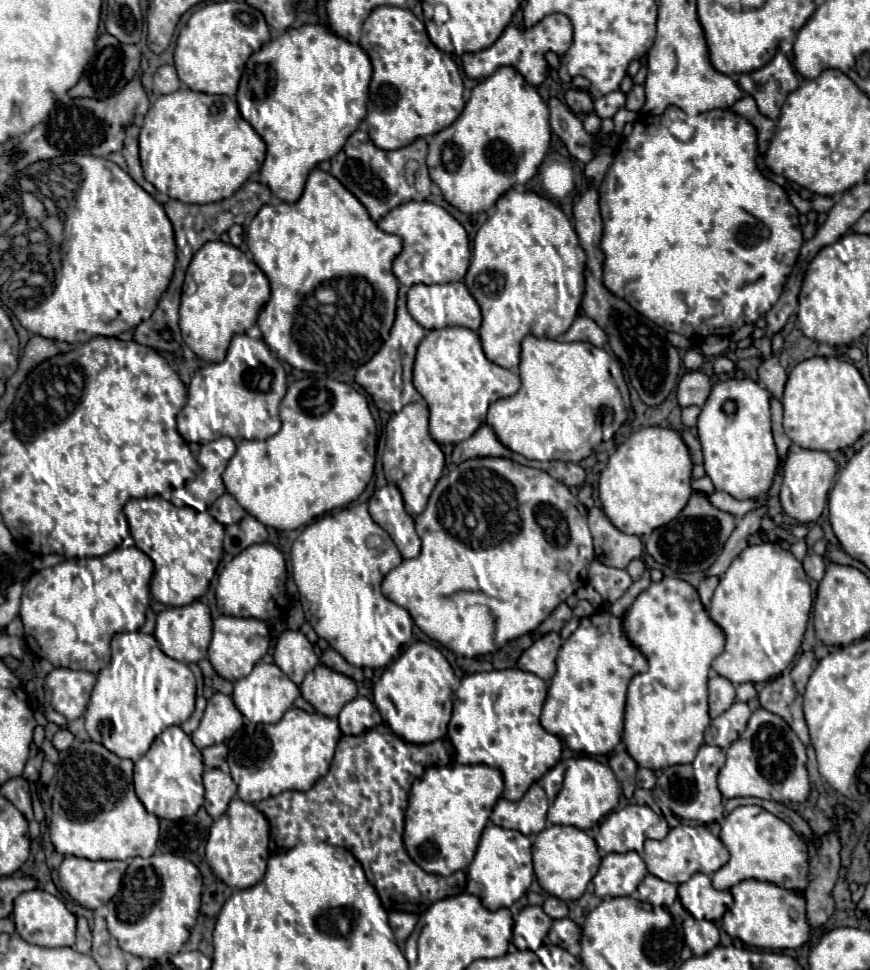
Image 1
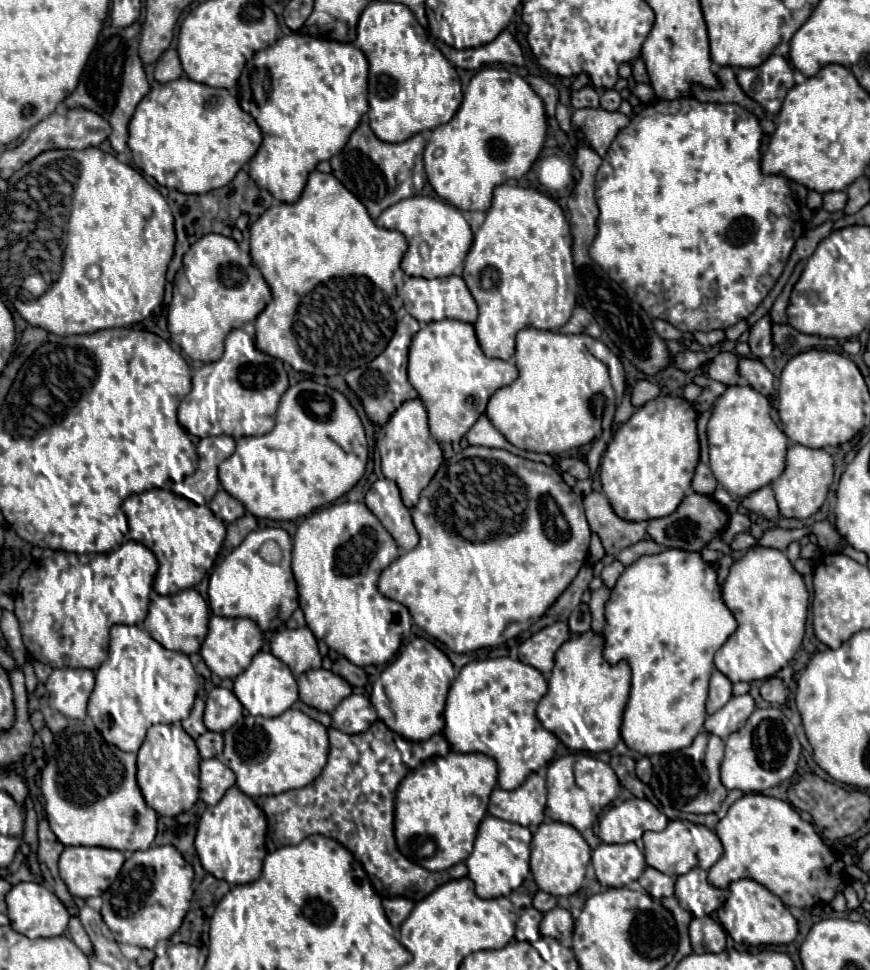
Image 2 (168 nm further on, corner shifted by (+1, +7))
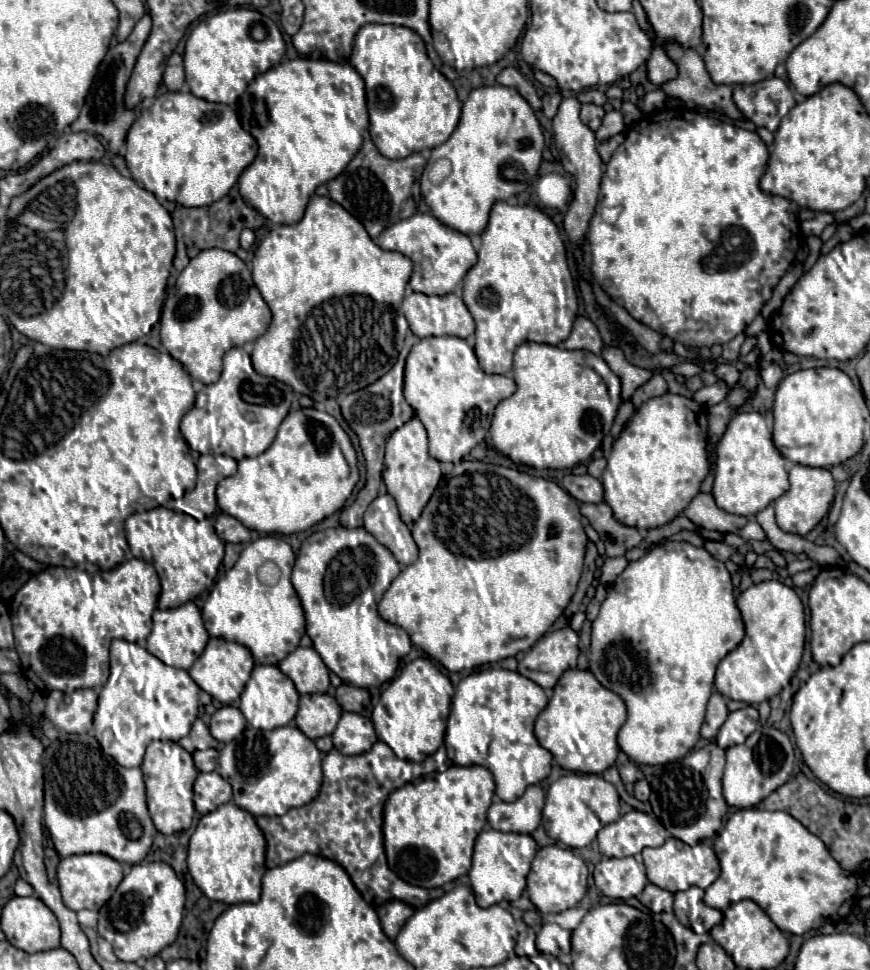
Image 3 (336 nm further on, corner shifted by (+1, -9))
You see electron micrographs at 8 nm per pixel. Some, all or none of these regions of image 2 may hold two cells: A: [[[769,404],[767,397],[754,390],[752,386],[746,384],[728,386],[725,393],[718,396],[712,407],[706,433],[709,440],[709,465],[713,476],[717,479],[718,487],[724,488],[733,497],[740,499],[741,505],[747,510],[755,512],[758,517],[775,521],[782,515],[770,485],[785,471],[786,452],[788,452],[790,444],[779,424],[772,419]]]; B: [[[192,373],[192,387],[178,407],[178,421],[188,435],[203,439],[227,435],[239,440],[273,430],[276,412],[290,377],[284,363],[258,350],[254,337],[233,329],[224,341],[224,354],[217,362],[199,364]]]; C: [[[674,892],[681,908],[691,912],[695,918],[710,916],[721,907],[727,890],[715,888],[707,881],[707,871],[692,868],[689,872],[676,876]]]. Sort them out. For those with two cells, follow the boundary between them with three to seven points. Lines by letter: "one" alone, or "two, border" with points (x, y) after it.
A: two, border (769, 485), (764, 485), (740, 499)
B: one
C: one

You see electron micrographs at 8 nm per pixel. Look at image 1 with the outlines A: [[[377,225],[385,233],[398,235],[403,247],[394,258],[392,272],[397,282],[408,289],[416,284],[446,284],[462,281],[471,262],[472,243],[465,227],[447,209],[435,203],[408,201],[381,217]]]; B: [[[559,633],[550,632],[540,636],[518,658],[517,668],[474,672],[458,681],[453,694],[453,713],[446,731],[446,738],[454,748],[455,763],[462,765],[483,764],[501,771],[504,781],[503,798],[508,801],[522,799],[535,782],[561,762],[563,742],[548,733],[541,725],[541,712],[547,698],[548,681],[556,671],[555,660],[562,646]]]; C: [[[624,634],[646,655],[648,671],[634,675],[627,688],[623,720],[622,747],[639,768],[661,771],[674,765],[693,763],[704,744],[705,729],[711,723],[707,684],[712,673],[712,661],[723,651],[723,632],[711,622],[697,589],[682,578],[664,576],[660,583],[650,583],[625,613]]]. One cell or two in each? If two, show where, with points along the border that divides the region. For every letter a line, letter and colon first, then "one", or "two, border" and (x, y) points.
A: one
B: two, border (517, 668), (533, 672), (547, 681)
C: one

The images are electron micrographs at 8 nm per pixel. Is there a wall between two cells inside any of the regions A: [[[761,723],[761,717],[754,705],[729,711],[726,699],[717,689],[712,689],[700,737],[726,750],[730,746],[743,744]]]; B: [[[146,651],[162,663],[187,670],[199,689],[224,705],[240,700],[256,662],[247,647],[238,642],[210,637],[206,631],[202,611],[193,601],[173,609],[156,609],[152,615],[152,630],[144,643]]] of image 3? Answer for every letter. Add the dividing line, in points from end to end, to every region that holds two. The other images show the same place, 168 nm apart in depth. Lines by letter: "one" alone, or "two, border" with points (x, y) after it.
A: two, border (730, 711), (718, 728), (712, 739), (713, 741)
B: two, border (210, 637), (203, 651), (194, 660), (188, 671)

